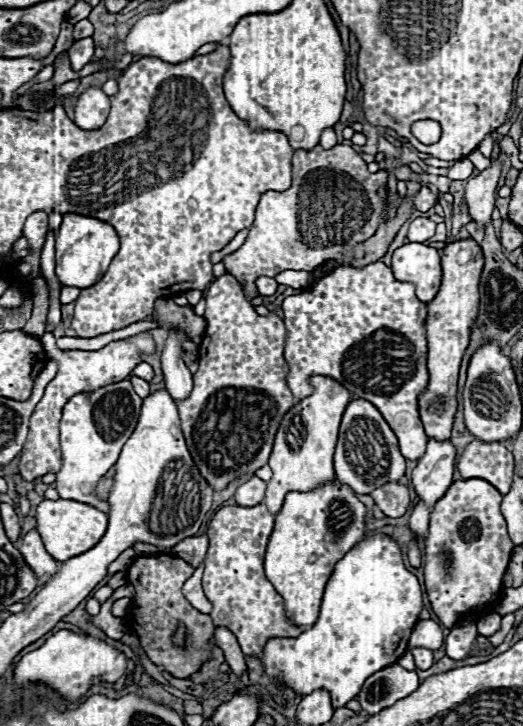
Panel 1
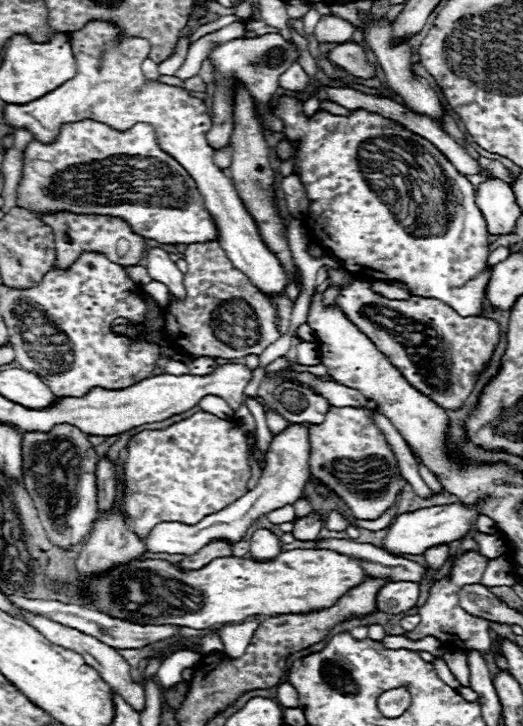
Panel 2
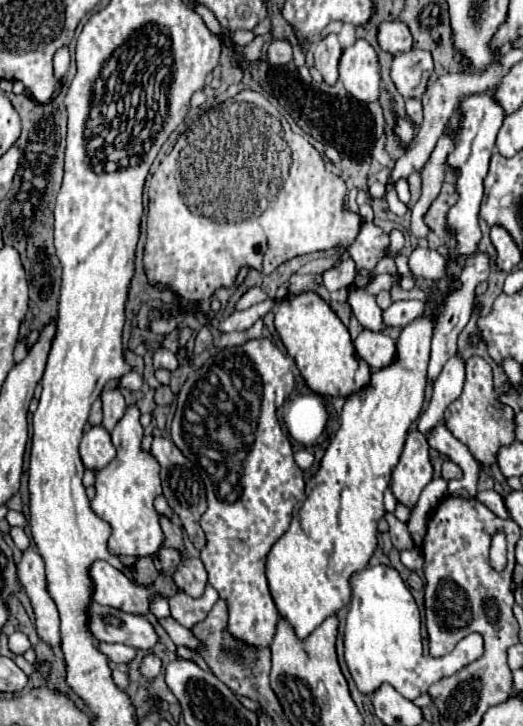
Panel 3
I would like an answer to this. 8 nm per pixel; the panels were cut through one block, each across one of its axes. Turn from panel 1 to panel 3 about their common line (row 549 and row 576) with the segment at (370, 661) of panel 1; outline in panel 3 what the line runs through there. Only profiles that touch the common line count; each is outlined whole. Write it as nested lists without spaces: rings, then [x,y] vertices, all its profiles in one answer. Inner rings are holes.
[[[382,564],[368,566],[362,572],[356,572],[350,578],[350,584],[352,602],[344,632],[344,660],[360,692],[374,694],[378,686],[388,682],[398,692],[410,692],[410,700],[416,700],[420,694],[426,694],[434,682],[452,676],[482,656],[484,638],[480,634],[468,634],[446,656],[424,656],[418,606],[394,568]]]

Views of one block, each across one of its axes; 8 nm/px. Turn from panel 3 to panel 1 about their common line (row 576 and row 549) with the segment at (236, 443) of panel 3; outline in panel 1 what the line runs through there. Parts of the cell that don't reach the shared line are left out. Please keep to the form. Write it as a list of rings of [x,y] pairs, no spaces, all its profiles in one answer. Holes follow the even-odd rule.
[[[264,504],[224,506],[216,512],[206,532],[210,548],[204,562],[202,586],[214,604],[210,616],[218,628],[228,628],[238,638],[244,656],[254,658],[262,658],[270,638],[296,638],[304,630],[286,620],[282,598],[264,576],[264,554],[272,526],[274,516]]]

